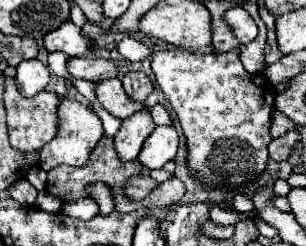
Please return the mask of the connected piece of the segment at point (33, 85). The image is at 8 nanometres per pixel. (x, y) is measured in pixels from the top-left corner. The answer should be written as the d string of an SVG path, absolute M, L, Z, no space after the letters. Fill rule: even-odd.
M33 58L33 60L23 60L19 66L17 66L17 86L19 86L19 92L23 96L35 96L37 92L41 92L49 82L49 70L47 66Z

